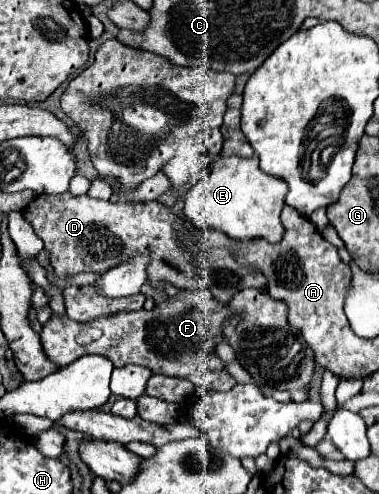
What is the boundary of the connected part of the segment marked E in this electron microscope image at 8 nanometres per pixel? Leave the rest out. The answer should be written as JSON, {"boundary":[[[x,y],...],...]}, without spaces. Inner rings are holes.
{"boundary":[[[220,156],[212,164],[210,174],[194,184],[188,190],[188,196],[184,196],[184,216],[204,232],[218,230],[240,242],[264,238],[274,244],[280,242],[284,234],[280,212],[284,208],[286,194],[288,184],[276,176],[264,174],[256,156]]]}

